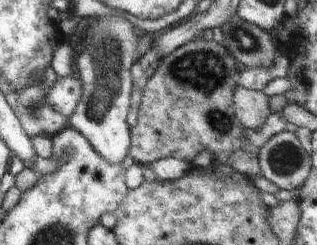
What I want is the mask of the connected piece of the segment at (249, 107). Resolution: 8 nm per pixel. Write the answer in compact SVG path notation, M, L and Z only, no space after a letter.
M238 84L233 89L232 107L244 129L257 130L270 115L270 97Z

